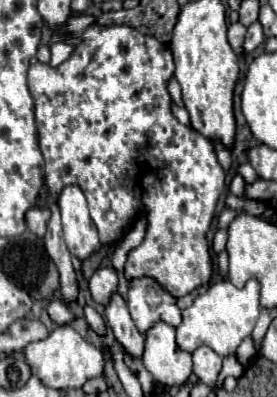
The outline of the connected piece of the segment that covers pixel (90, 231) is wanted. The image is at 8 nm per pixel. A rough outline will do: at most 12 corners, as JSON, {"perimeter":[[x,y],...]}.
{"perimeter":[[78,186],[58,198],[64,240],[78,260],[98,248],[98,230]]}

